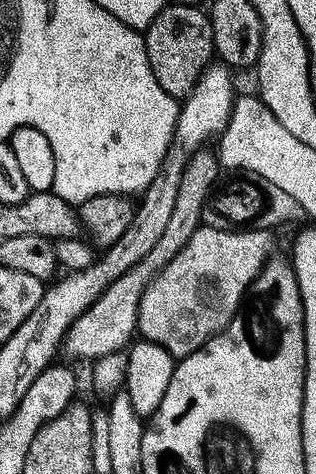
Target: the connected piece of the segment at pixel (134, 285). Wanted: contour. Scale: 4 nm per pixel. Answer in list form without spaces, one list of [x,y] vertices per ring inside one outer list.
[[[200,149],[188,160],[183,169],[181,185],[178,186],[177,199],[174,202],[173,214],[169,217],[168,228],[161,233],[160,240],[149,253],[135,263],[133,269],[127,270],[117,281],[113,281],[97,299],[77,319],[63,338],[62,354],[71,359],[88,359],[94,361],[102,356],[122,352],[134,338],[138,330],[139,305],[145,288],[177,253],[188,243],[189,237],[202,224],[203,207],[212,194],[211,187],[221,169],[216,152],[211,149]]]

